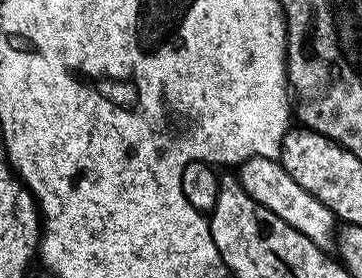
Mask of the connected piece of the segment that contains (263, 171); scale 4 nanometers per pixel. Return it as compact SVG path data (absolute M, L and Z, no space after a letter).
M249 156L240 164L243 165L240 166L239 172L237 171L237 179L239 185L245 190L245 194L249 194L249 198L253 198L261 206L273 210L273 214L277 214L277 218L289 222L289 226L293 226L293 230L305 234L317 247L327 250L330 249L330 244L332 247L336 243L337 221L335 215L321 202L317 202L317 198L313 198L313 194L305 194L305 190L301 190L301 186L297 186L297 182L293 182L293 178L289 178L289 174L285 174L285 170L279 165L278 160L271 160L268 156Z

